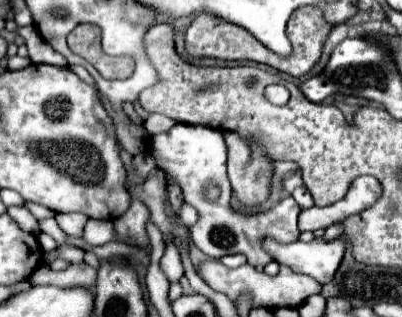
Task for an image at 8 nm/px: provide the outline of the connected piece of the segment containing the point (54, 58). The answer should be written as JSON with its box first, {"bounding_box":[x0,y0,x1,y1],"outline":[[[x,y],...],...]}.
{"bounding_box":[16,26,67,66],"outline":[[[35,26],[20,27],[16,34],[24,39],[33,63],[67,66],[65,58],[41,37]]]}

